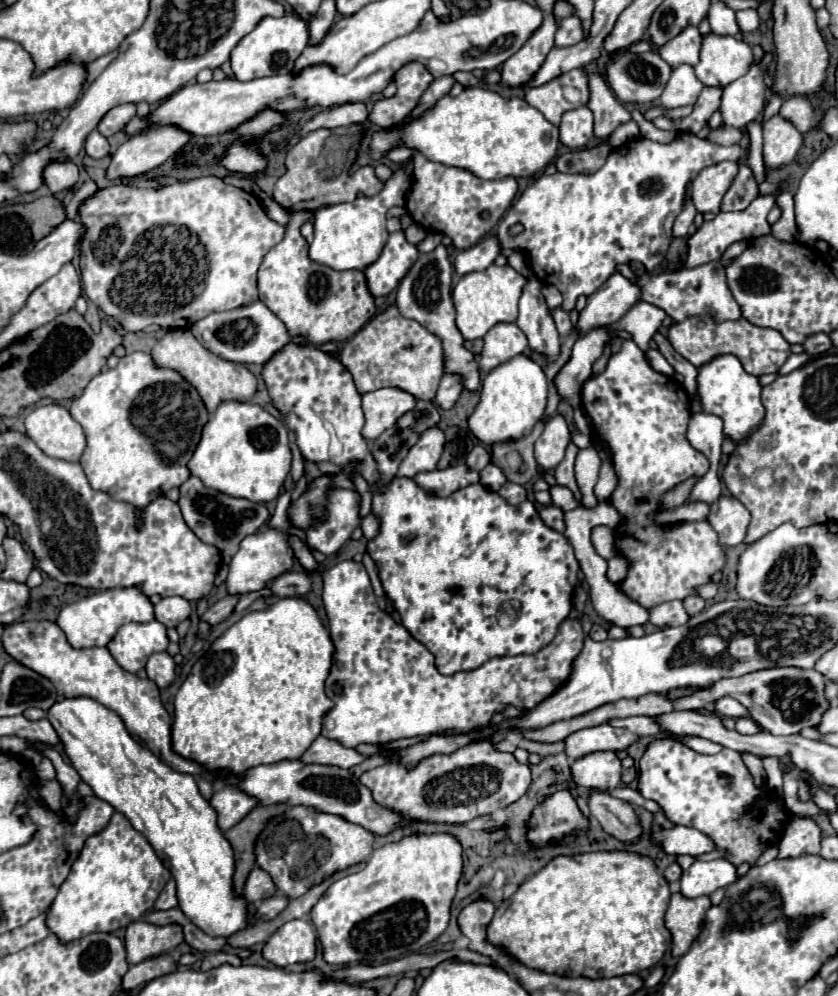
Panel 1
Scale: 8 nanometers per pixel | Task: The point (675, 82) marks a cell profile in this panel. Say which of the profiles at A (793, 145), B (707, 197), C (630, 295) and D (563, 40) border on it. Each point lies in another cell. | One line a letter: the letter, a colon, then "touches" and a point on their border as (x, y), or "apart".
A: apart
B: apart
C: apart
D: apart

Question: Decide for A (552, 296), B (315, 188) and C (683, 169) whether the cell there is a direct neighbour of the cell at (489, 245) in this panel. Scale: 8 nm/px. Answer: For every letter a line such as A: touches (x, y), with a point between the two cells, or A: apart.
A: apart
B: apart
C: touches (497, 241)

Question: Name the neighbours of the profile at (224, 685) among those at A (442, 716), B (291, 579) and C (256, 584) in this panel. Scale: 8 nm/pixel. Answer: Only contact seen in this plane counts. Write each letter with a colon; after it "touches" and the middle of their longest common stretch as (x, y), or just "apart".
A: touches (326, 679)
B: touches (289, 596)
C: apart

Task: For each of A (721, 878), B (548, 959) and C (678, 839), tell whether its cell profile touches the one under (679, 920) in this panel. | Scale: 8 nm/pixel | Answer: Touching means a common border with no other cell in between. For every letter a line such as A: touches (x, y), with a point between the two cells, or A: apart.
A: touches (692, 897)
B: touches (665, 924)
C: apart

